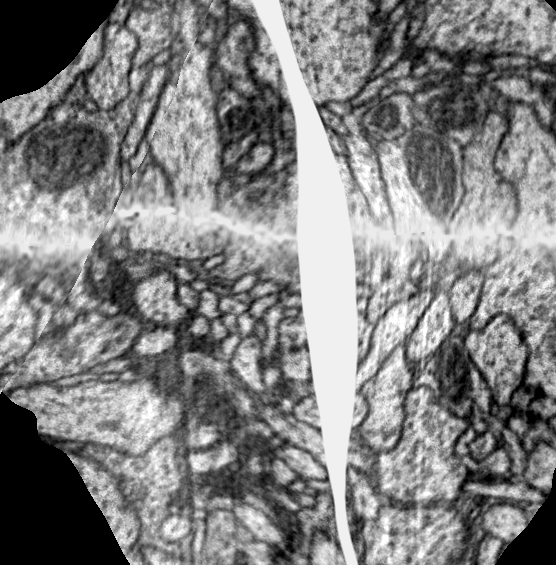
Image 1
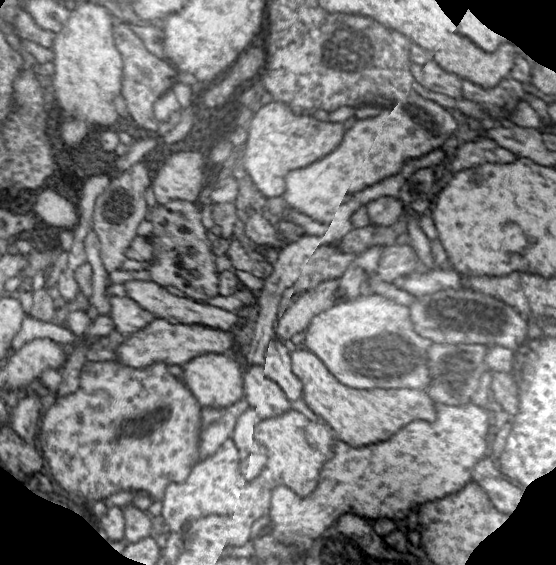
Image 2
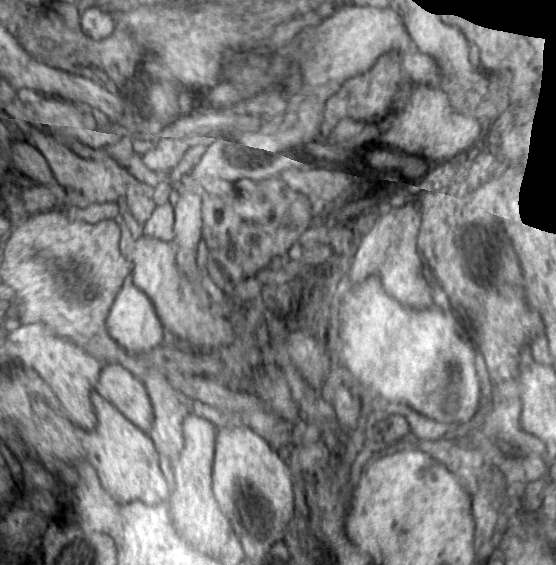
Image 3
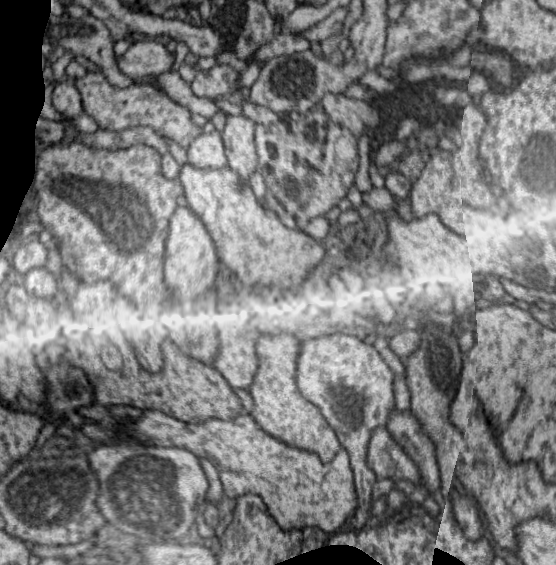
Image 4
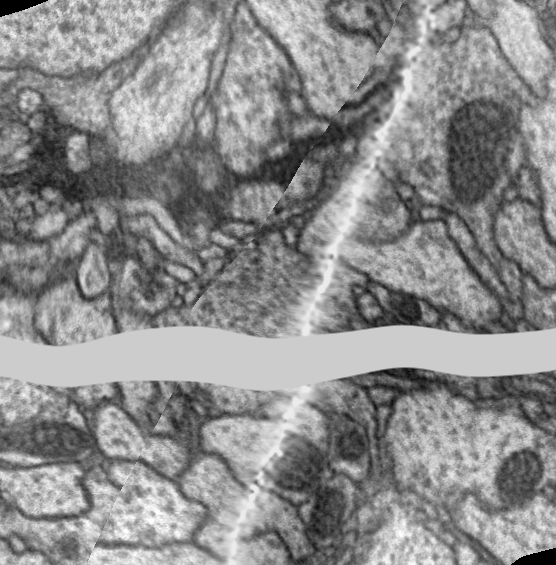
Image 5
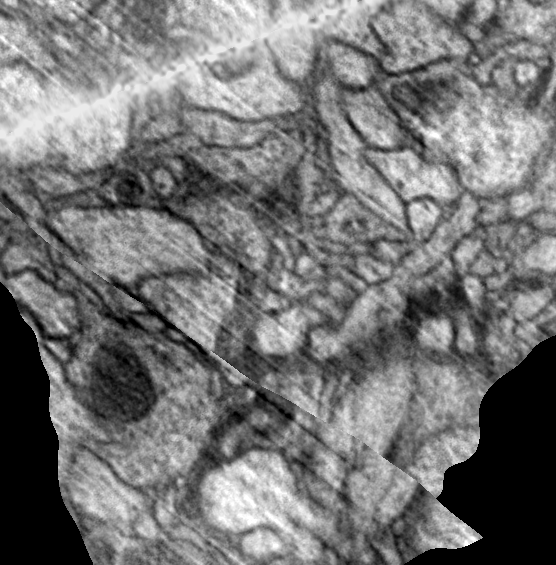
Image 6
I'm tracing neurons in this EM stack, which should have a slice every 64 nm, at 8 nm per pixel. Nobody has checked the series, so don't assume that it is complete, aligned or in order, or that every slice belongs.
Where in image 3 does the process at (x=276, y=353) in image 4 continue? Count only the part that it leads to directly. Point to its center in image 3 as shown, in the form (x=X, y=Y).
(x=196, y=512)

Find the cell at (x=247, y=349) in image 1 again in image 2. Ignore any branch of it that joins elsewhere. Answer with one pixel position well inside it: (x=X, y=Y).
(x=141, y=249)

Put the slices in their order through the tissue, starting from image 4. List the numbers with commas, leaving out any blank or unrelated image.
4, 3, 2, 6, 1, 5

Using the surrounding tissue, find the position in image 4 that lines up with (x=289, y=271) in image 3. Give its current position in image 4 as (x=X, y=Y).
(x=350, y=214)

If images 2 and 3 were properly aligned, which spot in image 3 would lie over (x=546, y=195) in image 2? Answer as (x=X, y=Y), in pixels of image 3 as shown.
(x=446, y=532)

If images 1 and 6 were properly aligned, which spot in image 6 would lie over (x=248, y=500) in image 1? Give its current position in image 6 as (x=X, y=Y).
(x=506, y=306)

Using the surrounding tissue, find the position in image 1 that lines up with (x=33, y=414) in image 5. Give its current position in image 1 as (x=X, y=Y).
(x=437, y=411)

